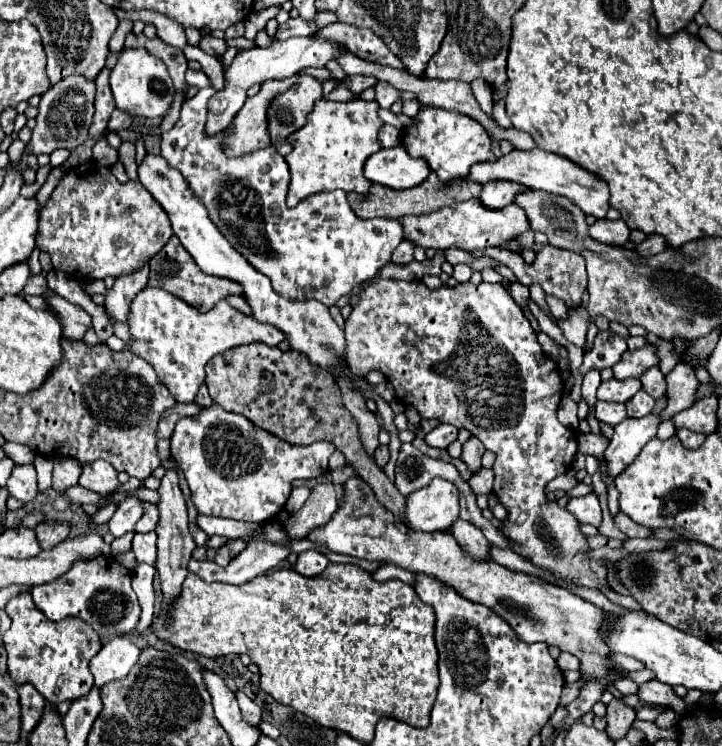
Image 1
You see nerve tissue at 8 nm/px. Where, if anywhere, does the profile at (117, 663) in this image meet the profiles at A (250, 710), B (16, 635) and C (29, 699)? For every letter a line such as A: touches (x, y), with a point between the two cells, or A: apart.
A: apart
B: touches (89, 666)
C: apart

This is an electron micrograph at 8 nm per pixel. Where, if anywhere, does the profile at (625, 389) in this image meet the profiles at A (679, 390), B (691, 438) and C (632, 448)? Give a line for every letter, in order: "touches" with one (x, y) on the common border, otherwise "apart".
A: apart
B: apart
C: apart

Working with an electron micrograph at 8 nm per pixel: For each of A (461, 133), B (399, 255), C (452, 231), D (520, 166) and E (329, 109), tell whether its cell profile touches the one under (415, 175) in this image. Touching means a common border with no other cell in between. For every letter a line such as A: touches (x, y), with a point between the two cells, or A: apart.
A: touches (416, 157)
B: apart
C: apart
D: apart
E: touches (363, 166)

